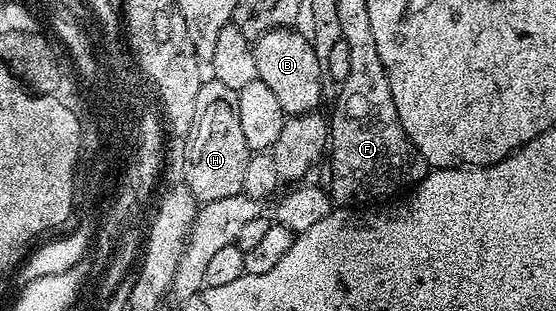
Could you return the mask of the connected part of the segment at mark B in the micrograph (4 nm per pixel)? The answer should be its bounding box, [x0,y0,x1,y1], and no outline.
[253,27,324,117]

